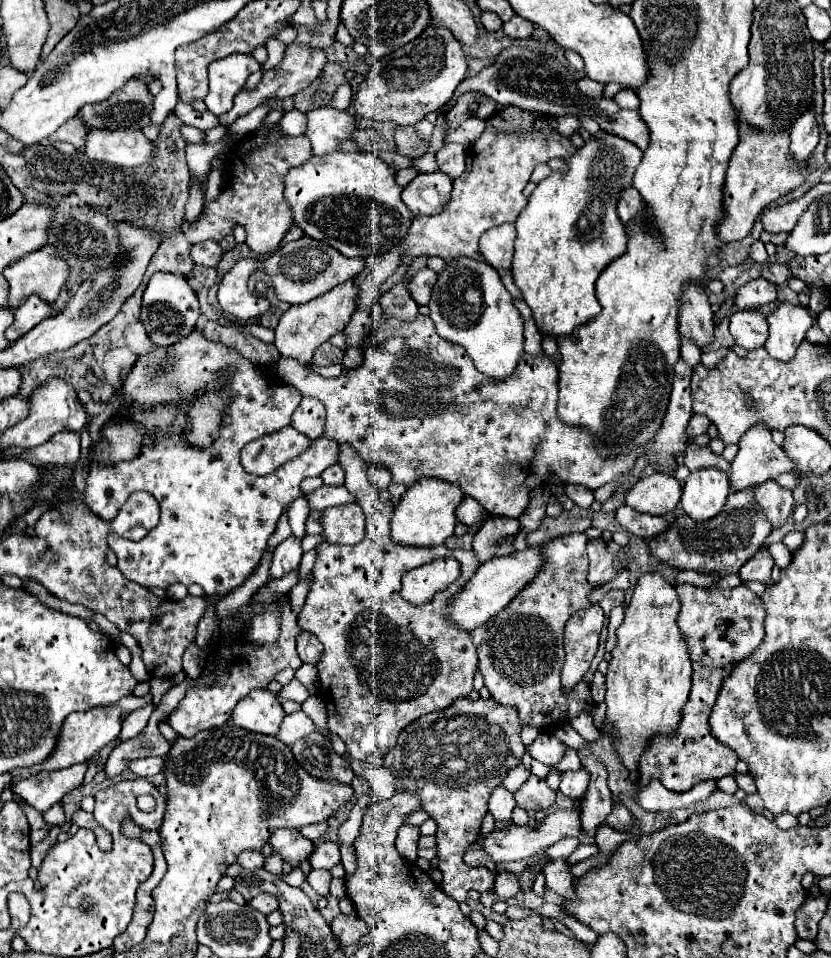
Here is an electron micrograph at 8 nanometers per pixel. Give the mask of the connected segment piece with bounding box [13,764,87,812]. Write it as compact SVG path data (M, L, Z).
M75 764L63 770L51 770L51 772L39 772L35 776L23 778L13 788L13 794L37 808L39 812L45 812L53 804L61 802L61 798L71 792L73 788L79 788L83 784L87 764Z

